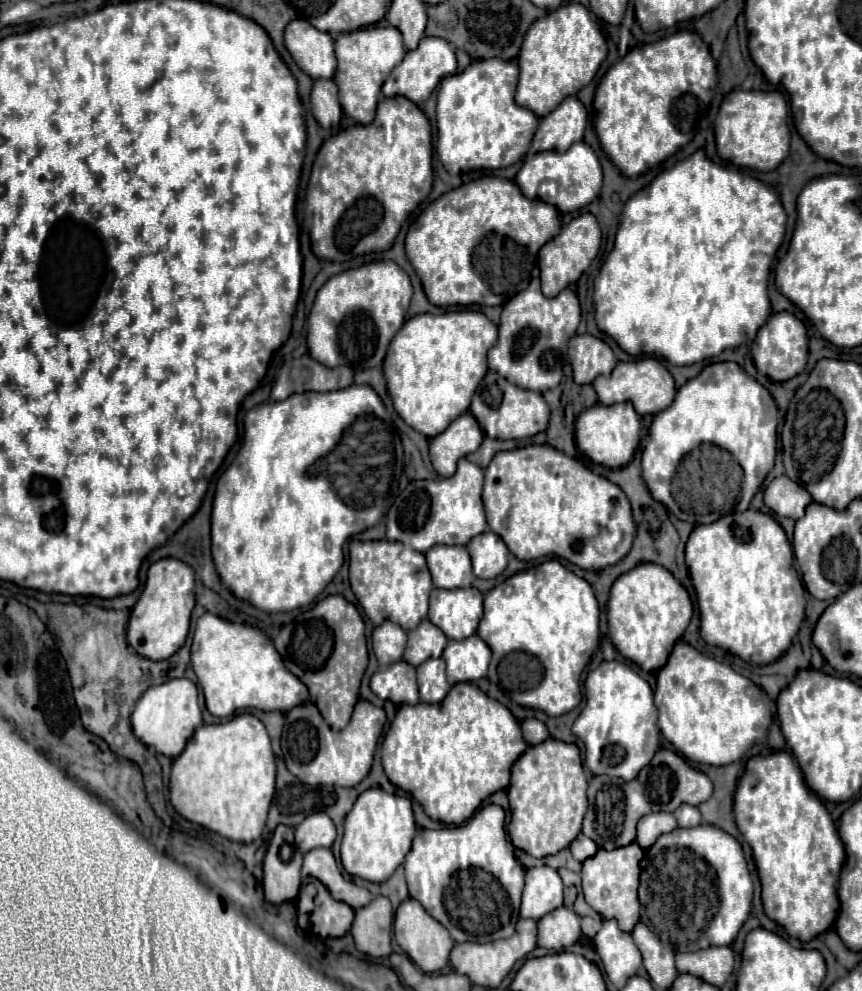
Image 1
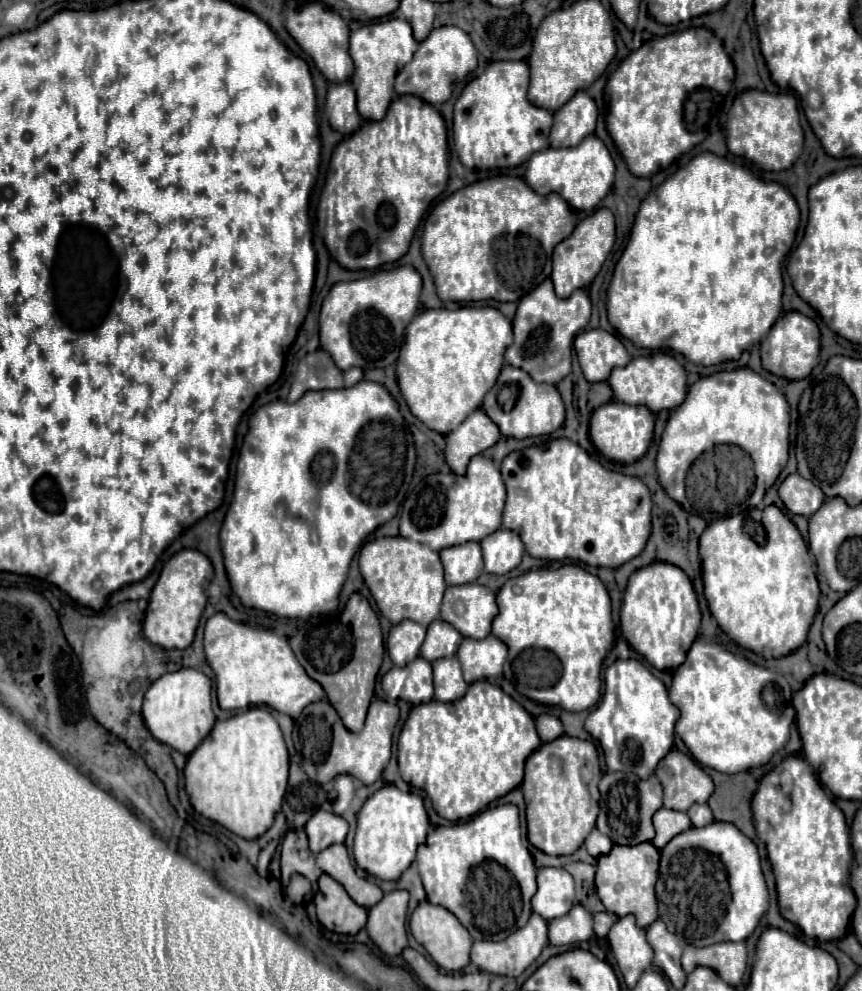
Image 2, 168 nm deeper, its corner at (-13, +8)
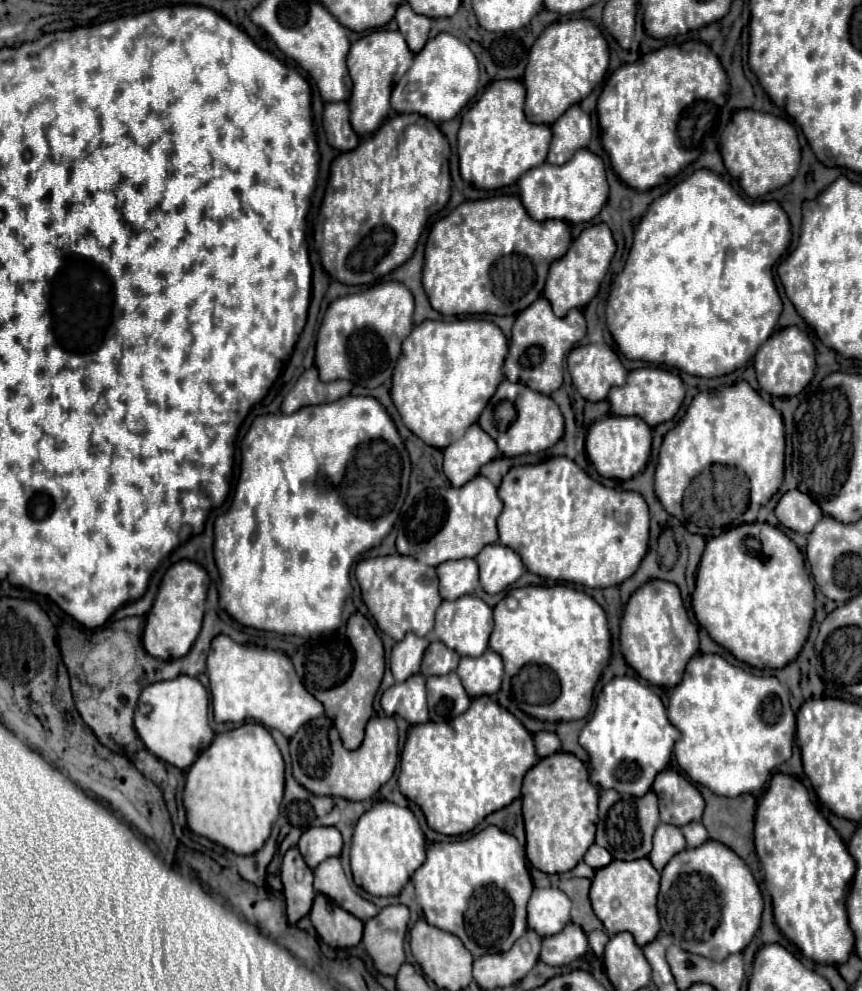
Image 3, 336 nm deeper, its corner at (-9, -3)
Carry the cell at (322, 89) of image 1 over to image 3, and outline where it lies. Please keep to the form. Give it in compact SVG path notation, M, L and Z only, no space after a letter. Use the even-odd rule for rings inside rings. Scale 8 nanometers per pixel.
M329 102L325 104L323 126L329 144L339 152L349 152L357 148L359 136L349 124L349 106L347 102Z

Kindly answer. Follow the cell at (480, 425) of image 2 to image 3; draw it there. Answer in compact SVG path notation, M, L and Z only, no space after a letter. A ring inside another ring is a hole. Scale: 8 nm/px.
M473 424L471 428L467 428L463 438L443 450L443 456L443 472L449 482L459 488L467 480L475 478L483 464L495 460L499 456L499 450L495 440L491 440L487 432L483 432L479 424Z

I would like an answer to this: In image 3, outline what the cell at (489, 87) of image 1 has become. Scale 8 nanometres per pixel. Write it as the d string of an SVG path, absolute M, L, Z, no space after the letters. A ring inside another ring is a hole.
M497 80L481 98L463 114L457 134L461 178L483 190L497 190L511 186L519 176L545 162L551 128L545 124L531 124L523 114L525 88L519 80Z

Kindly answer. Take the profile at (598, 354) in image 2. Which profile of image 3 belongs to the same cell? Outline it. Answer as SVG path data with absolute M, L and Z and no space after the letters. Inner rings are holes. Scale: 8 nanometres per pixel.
M585 344L567 358L567 368L577 392L589 400L605 400L615 384L625 384L627 370L607 344Z

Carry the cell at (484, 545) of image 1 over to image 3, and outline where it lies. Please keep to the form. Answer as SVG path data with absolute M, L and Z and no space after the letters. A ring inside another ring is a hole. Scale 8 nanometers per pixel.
M501 544L485 546L475 558L481 572L481 586L487 594L499 594L521 578L525 566L517 552Z

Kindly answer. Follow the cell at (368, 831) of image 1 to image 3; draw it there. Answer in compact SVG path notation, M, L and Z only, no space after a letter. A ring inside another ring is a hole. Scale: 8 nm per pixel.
M381 800L355 824L351 872L359 888L373 896L397 896L425 860L425 836L409 808Z

